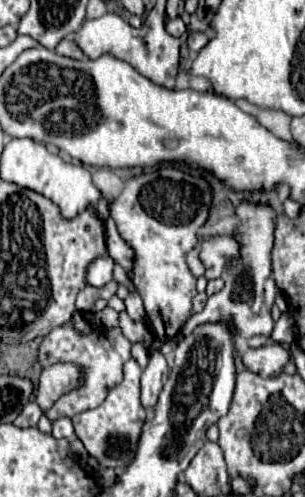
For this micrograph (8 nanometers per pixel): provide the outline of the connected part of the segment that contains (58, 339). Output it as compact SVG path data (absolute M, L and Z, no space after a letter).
M74 320L54 328L50 334L46 334L40 342L38 348L38 358L74 358L78 368L82 370L82 382L78 388L66 392L62 398L58 398L58 402L46 412L46 416L50 420L58 420L58 418L72 418L78 412L96 408L98 404L102 404L102 400L106 398L106 392L110 392L110 388L118 386L122 382L122 366L124 362L128 362L130 356L130 348L132 344L122 336L120 328L98 328L94 326L90 330L90 334L82 334L74 328Z

